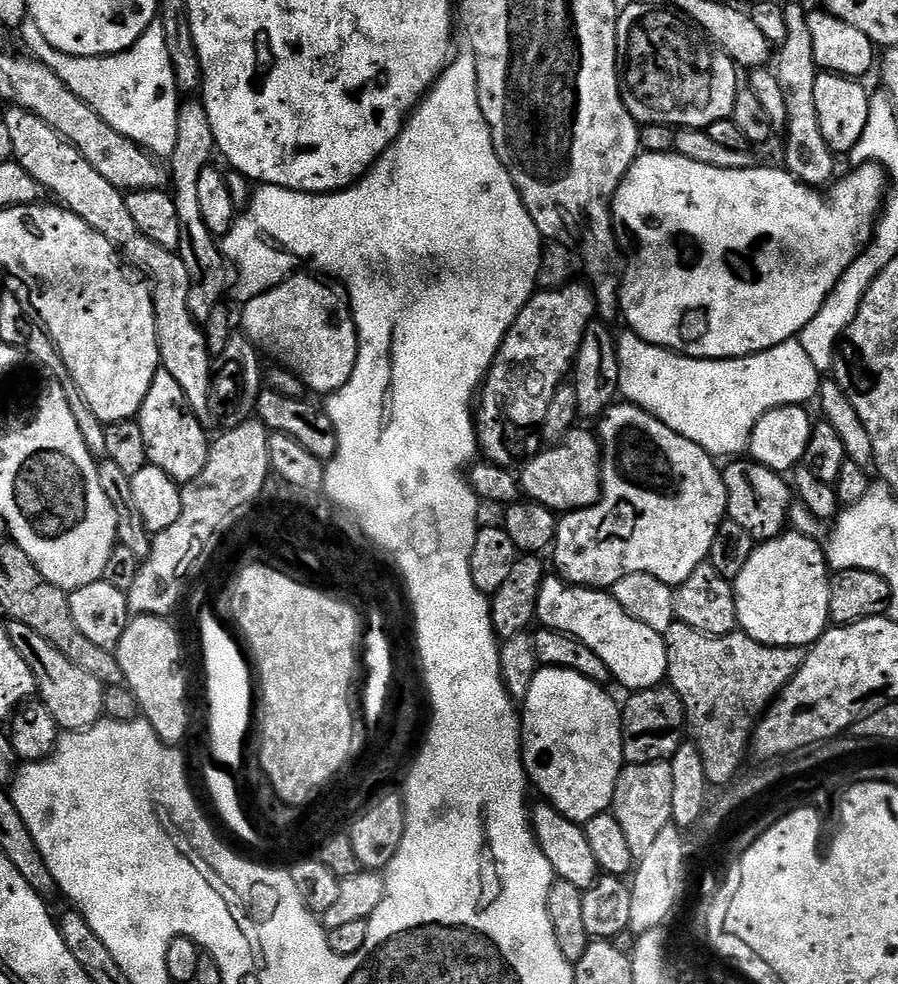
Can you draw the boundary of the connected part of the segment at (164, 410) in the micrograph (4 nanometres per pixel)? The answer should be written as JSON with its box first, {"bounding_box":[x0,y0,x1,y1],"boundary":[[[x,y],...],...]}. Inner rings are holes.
{"bounding_box":[138,368,210,486],"boundary":[[[164,368],[154,374],[154,382],[150,382],[150,390],[146,390],[146,398],[138,413],[138,423],[142,430],[142,439],[146,441],[148,463],[158,466],[177,484],[183,486],[202,474],[202,466],[206,466],[206,458],[210,447],[210,436],[204,433],[201,417],[193,412],[182,386]]]}

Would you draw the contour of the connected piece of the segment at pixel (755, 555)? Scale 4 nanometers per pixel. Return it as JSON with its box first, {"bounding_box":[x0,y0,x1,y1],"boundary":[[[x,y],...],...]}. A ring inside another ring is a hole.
{"bounding_box":[734,530,830,648],"boundary":[[[788,530],[772,540],[757,543],[750,554],[750,562],[734,582],[739,631],[759,644],[775,648],[803,648],[816,643],[830,627],[830,569],[825,549],[800,530]]]}

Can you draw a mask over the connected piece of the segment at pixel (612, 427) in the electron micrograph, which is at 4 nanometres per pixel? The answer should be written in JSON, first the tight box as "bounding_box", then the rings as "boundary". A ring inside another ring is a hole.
{"bounding_box":[556,402,728,590],"boundary":[[[617,402],[599,417],[600,501],[594,506],[559,517],[556,526],[556,568],[561,580],[573,586],[610,590],[622,578],[637,572],[650,574],[673,586],[686,582],[700,564],[707,561],[714,534],[726,518],[728,495],[724,473],[702,446],[682,438],[670,426],[642,410],[637,404]]]}

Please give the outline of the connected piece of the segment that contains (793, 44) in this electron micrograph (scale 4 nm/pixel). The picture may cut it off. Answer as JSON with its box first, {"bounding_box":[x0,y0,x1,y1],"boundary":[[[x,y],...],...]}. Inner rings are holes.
{"bounding_box":[774,4,837,190],"boundary":[[[800,4],[783,5],[786,18],[786,38],[774,56],[774,71],[778,86],[782,86],[782,99],[786,101],[786,126],[784,136],[783,167],[798,182],[817,190],[824,190],[833,183],[836,172],[837,153],[826,146],[818,126],[818,109],[814,106],[814,82],[818,75],[814,58],[814,38],[810,38],[809,13]]]}

